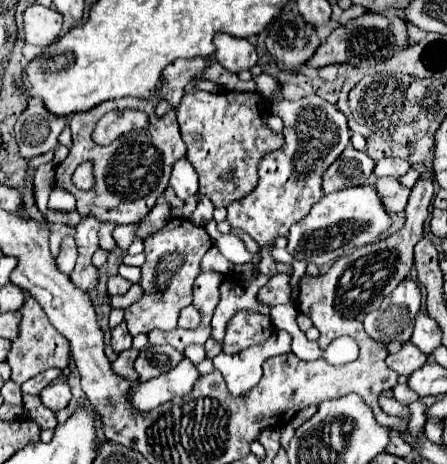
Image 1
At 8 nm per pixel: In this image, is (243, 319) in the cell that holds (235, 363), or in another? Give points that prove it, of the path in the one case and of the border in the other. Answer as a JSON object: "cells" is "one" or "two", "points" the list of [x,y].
{"cells":"two","points":[[223,351],[228,354],[237,354],[252,346],[260,345],[272,337],[275,329]]}

